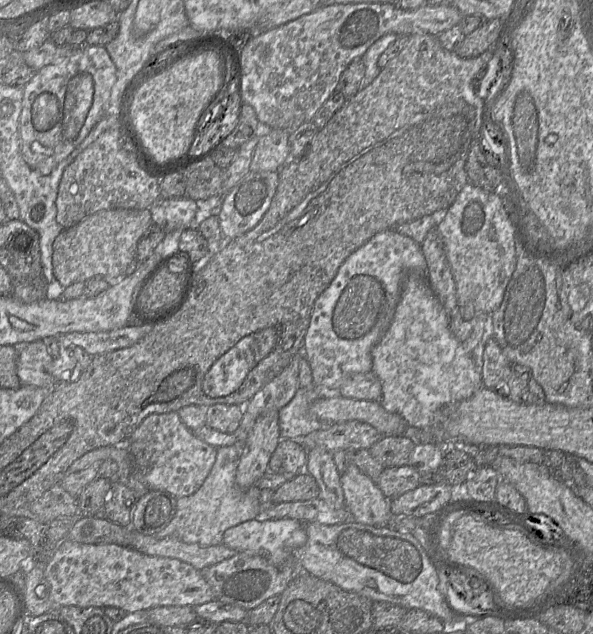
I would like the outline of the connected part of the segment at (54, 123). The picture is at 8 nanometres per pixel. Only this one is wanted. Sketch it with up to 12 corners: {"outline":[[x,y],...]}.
{"outline":[[85,45],[24,86],[21,153],[47,176],[109,112],[117,69]]}

